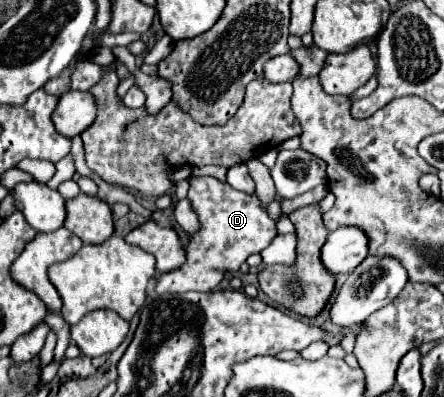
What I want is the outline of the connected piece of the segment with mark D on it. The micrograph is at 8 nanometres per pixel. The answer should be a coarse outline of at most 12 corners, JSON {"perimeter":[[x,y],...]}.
{"perimeter":[[191,178],[203,228],[157,294],[211,292],[277,236],[255,194]]}

